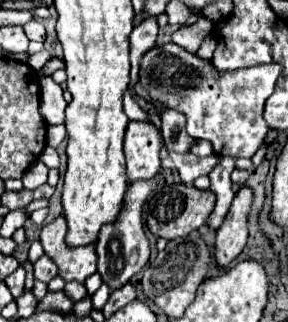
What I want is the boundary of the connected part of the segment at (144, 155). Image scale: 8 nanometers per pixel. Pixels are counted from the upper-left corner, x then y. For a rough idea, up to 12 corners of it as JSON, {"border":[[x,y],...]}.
{"border":[[129,121],[127,179],[151,179],[163,149],[161,129]]}

